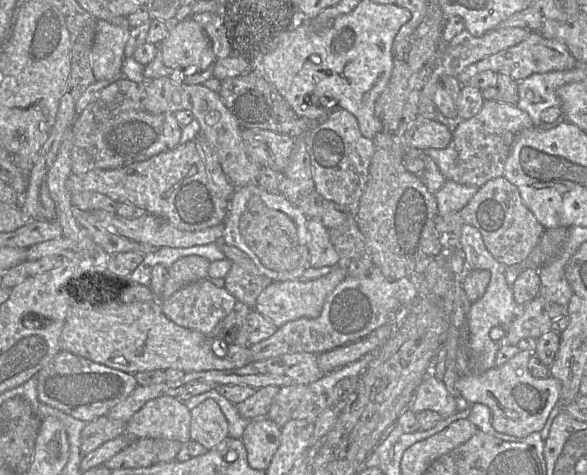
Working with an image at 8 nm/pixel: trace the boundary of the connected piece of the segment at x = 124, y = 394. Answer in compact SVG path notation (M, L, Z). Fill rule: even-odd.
M60 351L37 374L41 403L90 423L123 402L138 386L134 375L93 362L68 351Z

